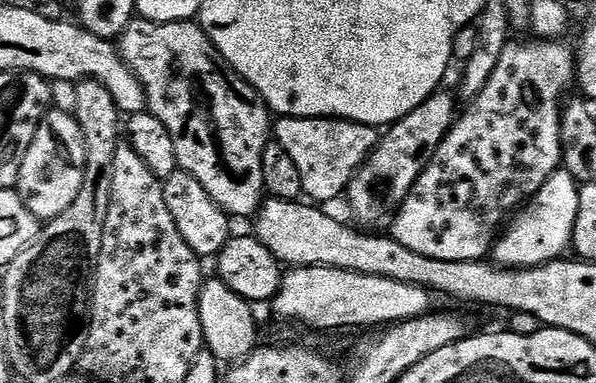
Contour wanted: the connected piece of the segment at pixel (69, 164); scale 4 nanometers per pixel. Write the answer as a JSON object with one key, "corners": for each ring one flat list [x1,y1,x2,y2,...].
{"corners":[[47,112,20,167,16,186,18,194,22,196,28,211,42,223,48,223,54,217,68,211,68,207,72,207,72,199,76,199,82,186,83,166,74,162,74,157,66,150,62,137,70,137,71,143,76,147,82,145,82,132,78,120,69,113]]}

